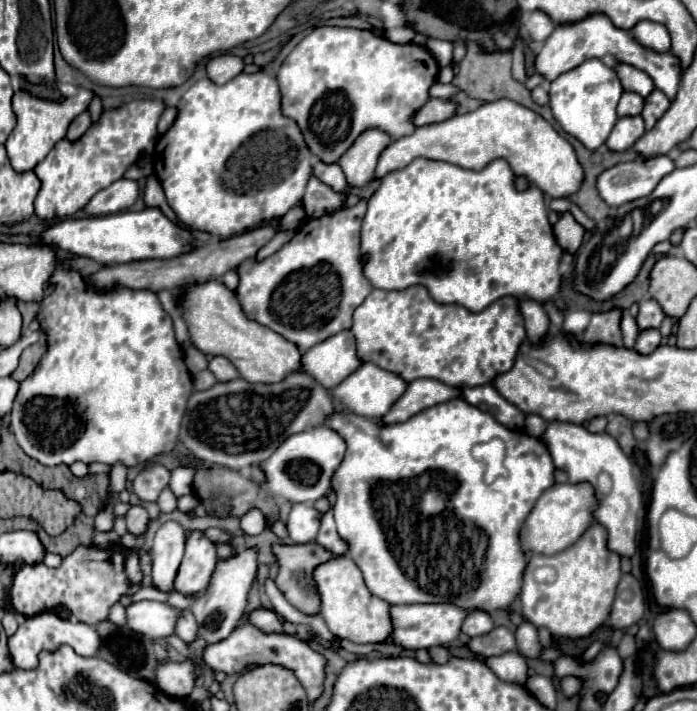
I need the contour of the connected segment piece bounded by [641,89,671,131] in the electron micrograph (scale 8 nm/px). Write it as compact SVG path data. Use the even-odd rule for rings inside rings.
M655 89L647 99L645 99L645 109L641 113L641 117L645 119L645 129L653 129L653 125L663 117L663 113L669 109L671 101L667 99L665 93L661 93L659 89Z

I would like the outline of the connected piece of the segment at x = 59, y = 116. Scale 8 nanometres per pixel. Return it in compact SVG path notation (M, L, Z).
M79 87L77 95L63 99L63 101L41 99L41 97L31 95L25 89L17 91L13 95L13 111L17 115L17 127L11 131L11 135L7 137L7 143L5 143L13 169L19 173L31 171L39 161L43 161L47 157L47 153L53 149L53 145L67 135L71 121L89 107L91 97L93 97L93 93L83 87Z

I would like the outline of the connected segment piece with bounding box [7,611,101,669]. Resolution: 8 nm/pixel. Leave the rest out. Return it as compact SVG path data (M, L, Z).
M39 613L39 615L33 615L33 617L27 617L19 629L15 631L15 635L11 635L7 639L7 647L9 647L9 659L13 663L13 667L17 669L35 669L37 667L37 653L41 649L57 649L59 645L69 645L73 647L73 651L77 655L83 655L83 657L95 657L97 653L97 645L99 645L99 637L97 637L97 631L91 627L91 625L85 625L85 623L71 623L71 621L65 621L61 617L57 617L55 613Z

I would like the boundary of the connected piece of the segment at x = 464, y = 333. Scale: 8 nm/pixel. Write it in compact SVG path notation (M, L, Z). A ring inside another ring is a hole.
M421 285L403 291L381 291L373 289L371 295L365 299L365 305L357 307L353 315L353 335L357 339L357 355L363 361L371 361L399 377L407 383L415 379L437 379L441 383L461 387L461 385L485 385L491 383L499 373L505 373L513 367L515 353L519 345L527 339L523 317L517 307L519 299L515 297L501 297L491 303L487 309L473 313L459 305L441 305L435 303L427 289Z

